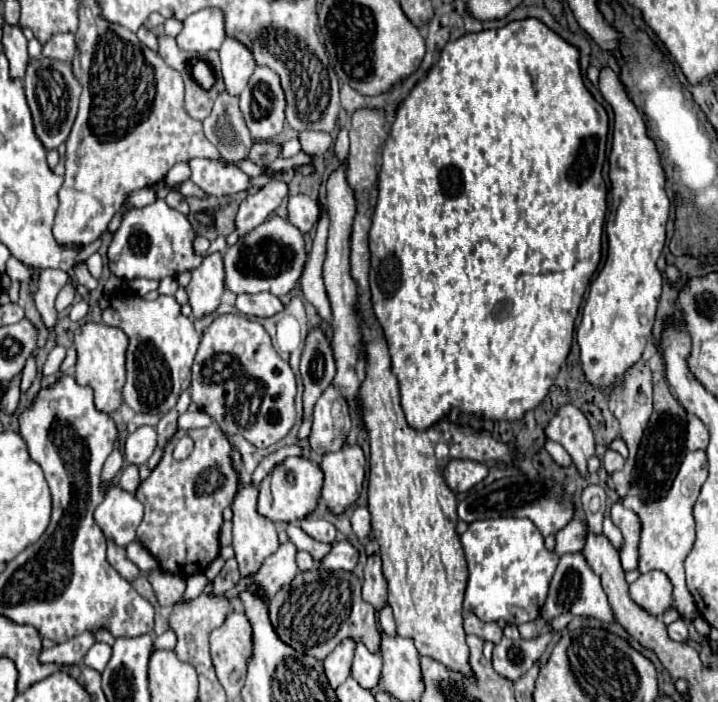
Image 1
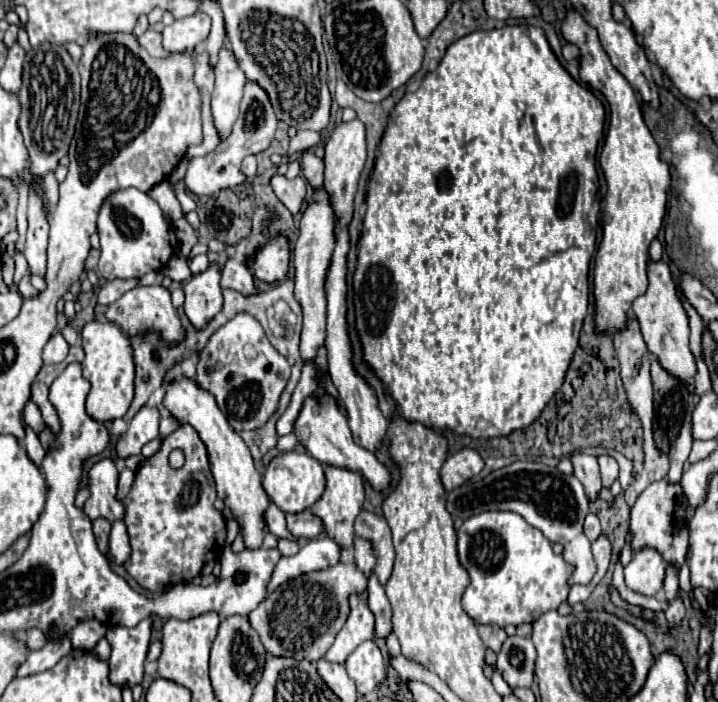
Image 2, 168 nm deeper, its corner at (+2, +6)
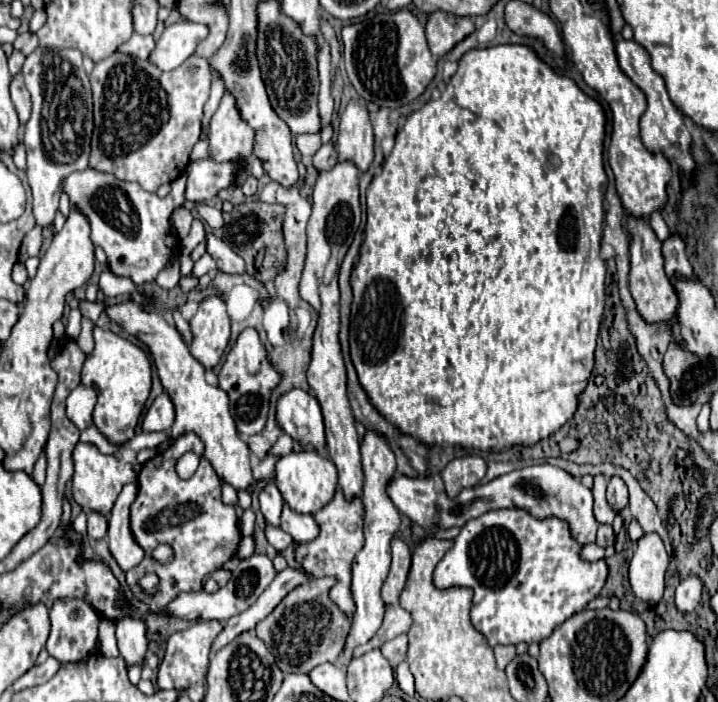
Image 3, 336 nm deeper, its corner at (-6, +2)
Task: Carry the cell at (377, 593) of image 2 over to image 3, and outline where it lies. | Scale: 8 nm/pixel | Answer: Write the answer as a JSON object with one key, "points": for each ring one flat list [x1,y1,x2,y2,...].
{"points":[[401,635,393,641,387,641,383,647,381,647,381,653,387,657,389,665,395,669,401,661,405,661,405,655,407,655,407,637]]}

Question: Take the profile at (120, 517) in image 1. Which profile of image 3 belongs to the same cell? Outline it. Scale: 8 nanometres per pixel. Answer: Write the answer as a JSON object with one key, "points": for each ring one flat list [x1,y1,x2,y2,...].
{"points":[[77,443,75,451,71,455,73,459,73,479,71,479,71,491,73,499,83,507,83,511,111,511,119,491,127,483,137,481,137,471,129,463,121,463,115,455,103,455,95,445,91,443]]}

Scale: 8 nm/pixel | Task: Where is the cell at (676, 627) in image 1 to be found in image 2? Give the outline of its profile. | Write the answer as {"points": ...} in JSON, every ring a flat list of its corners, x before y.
{"points":[[677,597,675,601,671,601,669,609,665,611,665,617,667,617,667,621,669,621,671,625,679,625,679,623,681,623,681,619,685,617,685,607,683,607,681,597]]}

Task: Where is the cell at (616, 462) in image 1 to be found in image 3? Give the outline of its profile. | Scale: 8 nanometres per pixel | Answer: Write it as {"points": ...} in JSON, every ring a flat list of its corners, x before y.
{"points":[[611,477,609,485,607,485,607,503,613,511,621,511,623,507,627,507,629,497,627,497,627,487,619,477]]}

